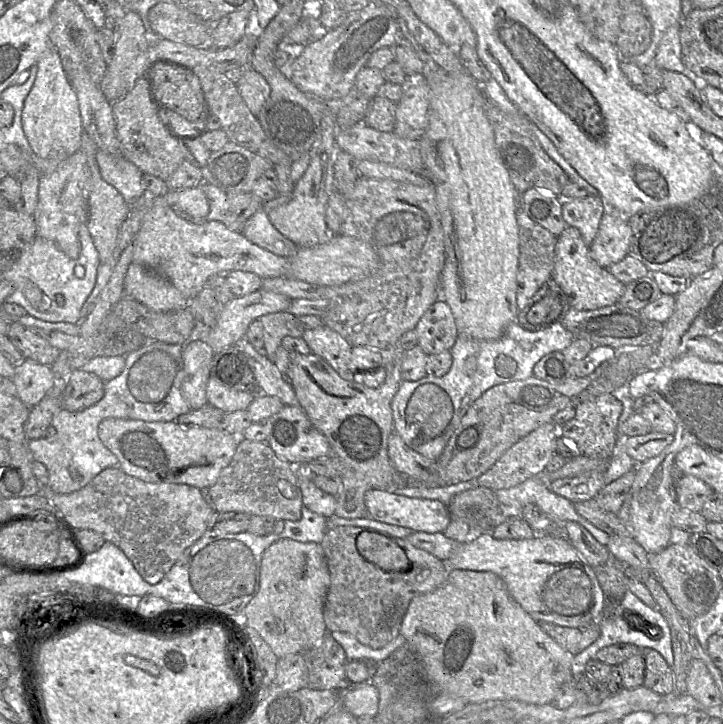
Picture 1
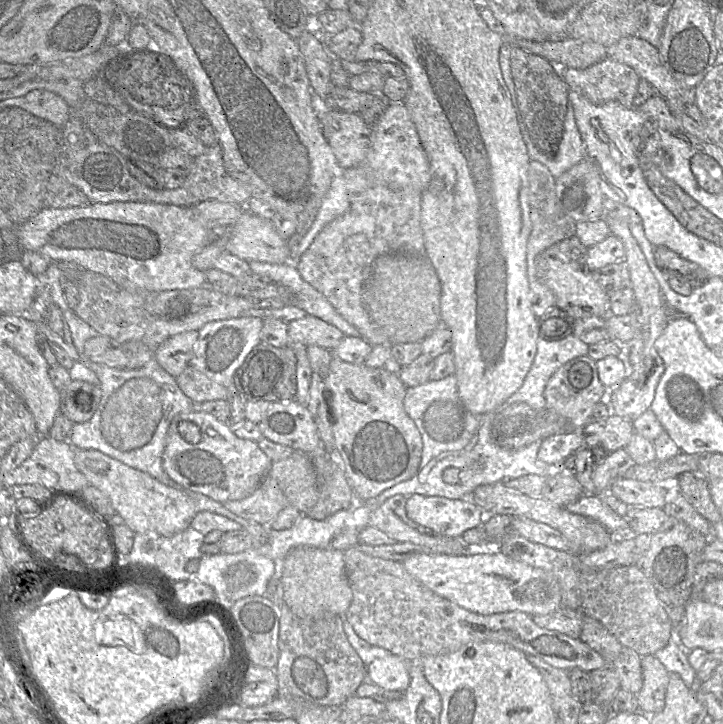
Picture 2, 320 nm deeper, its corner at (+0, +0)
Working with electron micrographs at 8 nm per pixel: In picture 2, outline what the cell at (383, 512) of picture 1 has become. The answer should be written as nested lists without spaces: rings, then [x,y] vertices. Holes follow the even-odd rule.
[[[413,494],[407,497],[406,512],[412,521],[437,534],[458,538],[466,530],[482,525],[485,519],[483,510],[470,498],[449,499],[441,496]]]

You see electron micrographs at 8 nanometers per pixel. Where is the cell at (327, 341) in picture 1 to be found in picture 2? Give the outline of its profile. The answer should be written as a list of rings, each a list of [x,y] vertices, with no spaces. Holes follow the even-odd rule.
[[[310,314],[288,323],[289,345],[316,345],[332,351],[344,336],[335,326]]]

